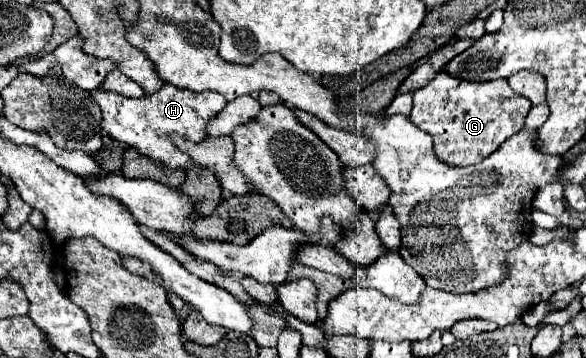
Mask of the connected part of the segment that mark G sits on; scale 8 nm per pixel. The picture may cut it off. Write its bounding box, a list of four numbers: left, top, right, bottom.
[410,73,532,167]

